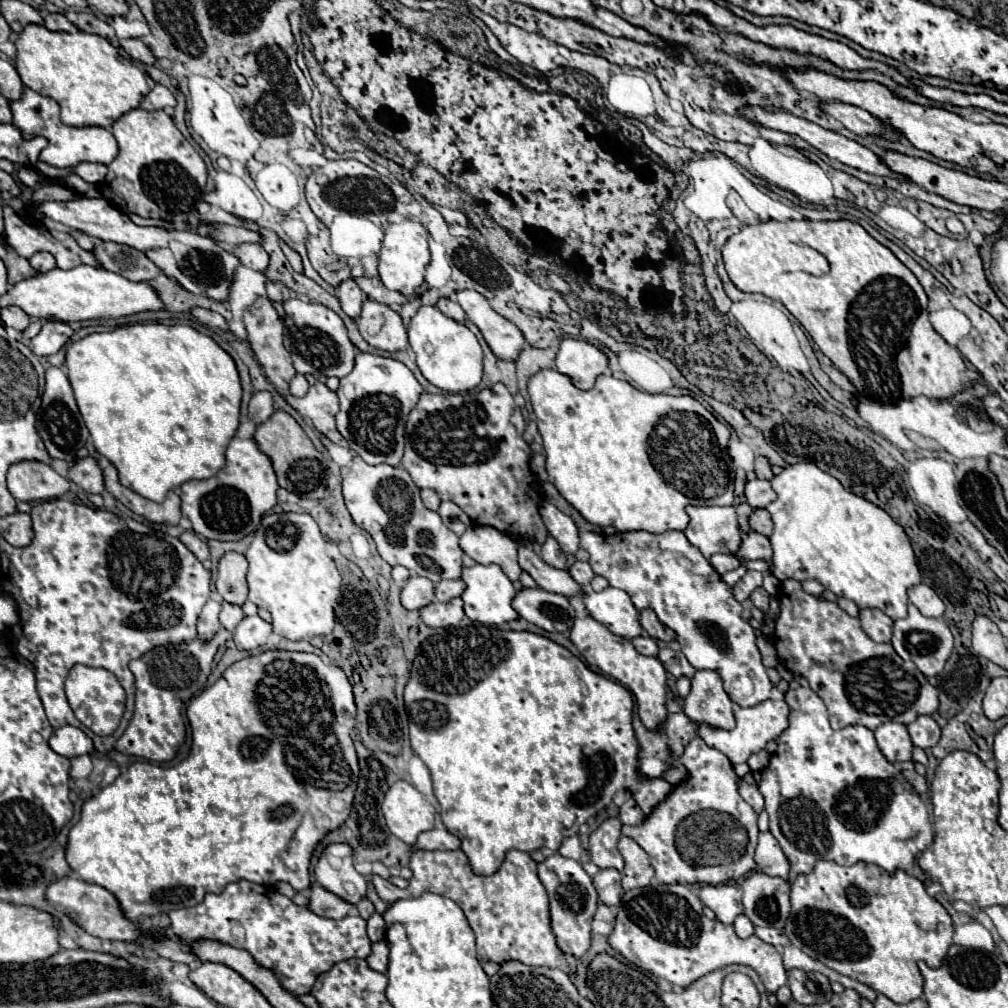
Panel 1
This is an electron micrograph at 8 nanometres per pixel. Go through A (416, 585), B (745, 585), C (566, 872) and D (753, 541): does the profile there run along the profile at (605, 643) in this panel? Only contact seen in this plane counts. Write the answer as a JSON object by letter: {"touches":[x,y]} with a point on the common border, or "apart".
{"A":"apart","B":"apart","C":"apart","D":"apart"}

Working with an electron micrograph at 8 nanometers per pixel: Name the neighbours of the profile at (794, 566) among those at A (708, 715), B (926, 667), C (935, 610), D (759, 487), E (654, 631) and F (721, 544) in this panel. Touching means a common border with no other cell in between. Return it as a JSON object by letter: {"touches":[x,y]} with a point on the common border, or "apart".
{"A":"apart","B":{"touches":[903,615]},"C":{"touches":[907,591]},"D":{"touches":[774,493]},"E":"apart","F":"apart"}

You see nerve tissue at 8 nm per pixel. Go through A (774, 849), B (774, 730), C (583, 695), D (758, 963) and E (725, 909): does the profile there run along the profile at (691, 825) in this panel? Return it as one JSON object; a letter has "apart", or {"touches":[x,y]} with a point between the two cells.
{"A":{"touches":[754,851]},"B":{"touches":[715,749]},"C":{"touches":[659,802]},"D":{"touches":[678,883]},"E":{"touches":[717,884]}}

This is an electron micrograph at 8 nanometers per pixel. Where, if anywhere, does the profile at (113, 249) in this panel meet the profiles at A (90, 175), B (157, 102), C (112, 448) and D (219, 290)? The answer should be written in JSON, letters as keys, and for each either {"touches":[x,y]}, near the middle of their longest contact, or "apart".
{"A":"apart","B":"apart","C":"apart","D":{"touches":[134,249]}}

